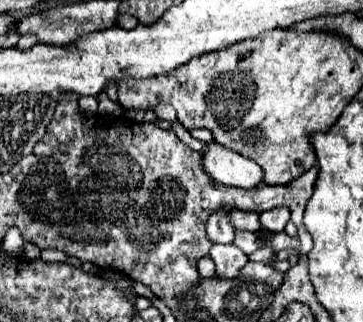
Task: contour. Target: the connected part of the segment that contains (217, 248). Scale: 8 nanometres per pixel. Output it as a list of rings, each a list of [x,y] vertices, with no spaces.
[[[214,245],[210,257],[216,263],[218,279],[234,279],[240,275],[240,269],[248,263],[248,257],[236,245]]]

